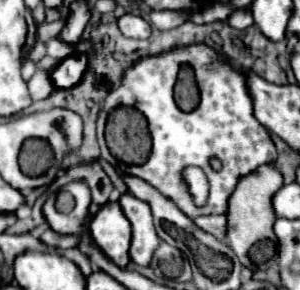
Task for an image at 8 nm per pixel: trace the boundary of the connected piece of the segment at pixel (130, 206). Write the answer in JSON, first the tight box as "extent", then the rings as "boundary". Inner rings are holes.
{"extent":[119,192,159,266],"boundary":[[[129,192],[119,198],[119,204],[121,204],[123,214],[131,222],[131,228],[133,228],[133,240],[131,240],[129,256],[135,264],[149,266],[151,256],[159,246],[159,236],[157,236],[155,226],[153,226],[151,208],[147,202],[135,198]]]}

